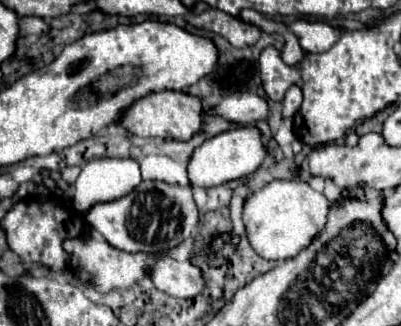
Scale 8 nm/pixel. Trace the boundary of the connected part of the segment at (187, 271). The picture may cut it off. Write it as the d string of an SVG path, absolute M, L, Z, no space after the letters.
M167 254L159 256L159 260L149 266L149 278L157 290L177 298L185 298L185 294L199 294L205 284L197 266L189 260L177 262Z

